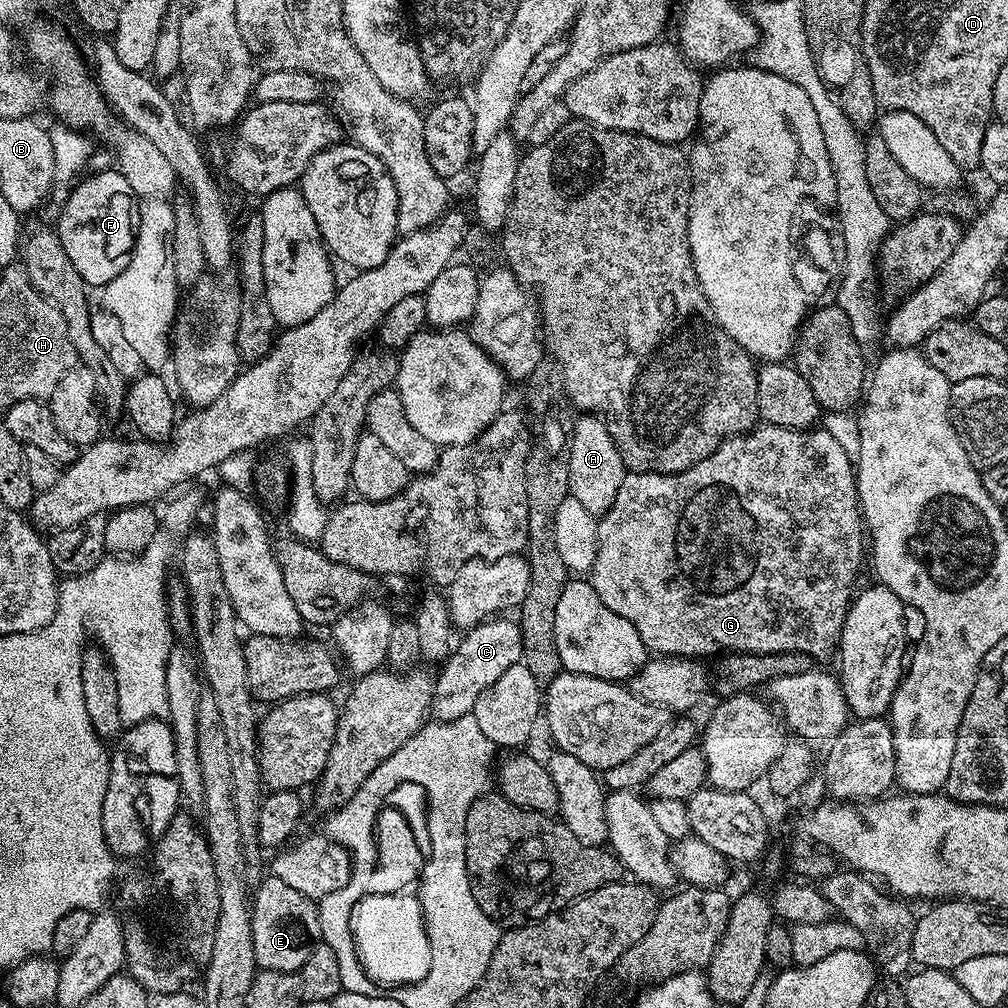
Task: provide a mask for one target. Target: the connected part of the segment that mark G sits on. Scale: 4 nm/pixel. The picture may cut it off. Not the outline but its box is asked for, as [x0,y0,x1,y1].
[590,423,866,662]

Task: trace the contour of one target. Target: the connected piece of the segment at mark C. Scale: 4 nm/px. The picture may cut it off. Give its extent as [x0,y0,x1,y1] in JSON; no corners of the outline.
[431,616,523,723]

